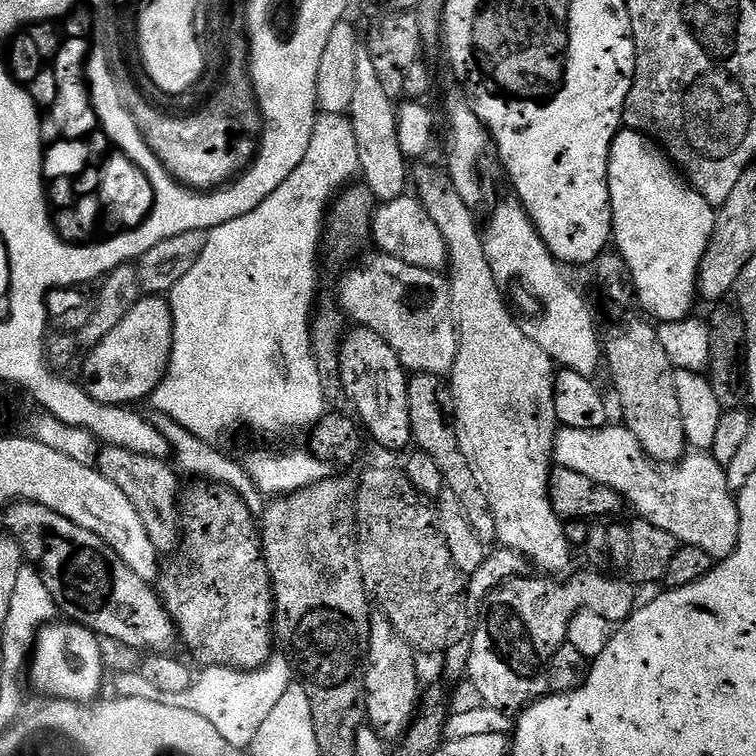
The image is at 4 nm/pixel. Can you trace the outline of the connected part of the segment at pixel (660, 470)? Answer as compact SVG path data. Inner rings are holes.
M605 426L594 430L574 430L561 427L556 434L554 460L559 467L574 470L590 478L590 482L602 482L602 486L610 486L625 501L628 500L636 507L635 515L642 520L649 520L658 530L666 530L674 534L681 544L698 546L712 556L713 561L719 562L736 550L736 530L738 517L736 501L730 485L727 471L710 454L696 450L685 455L683 460L667 466L661 466L644 453L644 447L634 438L634 434L623 426Z

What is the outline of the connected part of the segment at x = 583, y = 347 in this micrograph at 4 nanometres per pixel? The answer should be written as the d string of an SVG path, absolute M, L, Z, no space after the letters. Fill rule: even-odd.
M509 198L492 212L488 228L483 229L484 249L490 262L490 270L497 281L521 280L544 303L545 312L533 320L523 321L526 338L530 338L560 368L569 368L578 374L592 378L602 368L602 336L596 333L596 320L584 301L584 296L563 276L561 265L540 240L523 206Z

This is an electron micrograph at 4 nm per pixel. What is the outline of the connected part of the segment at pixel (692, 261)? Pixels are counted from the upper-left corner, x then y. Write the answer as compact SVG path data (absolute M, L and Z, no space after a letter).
M624 128L617 132L612 139L612 145L608 151L608 193L612 199L612 240L615 251L626 258L626 266L630 266L630 274L634 278L636 287L636 300L646 311L649 317L657 316L657 321L674 322L675 320L687 320L693 315L692 307L698 301L698 277L700 275L700 263L704 260L704 255L708 249L708 243L712 240L712 235L716 229L717 209L702 194L698 194L691 184L687 183L678 171L675 164L668 159L665 149L661 148L651 136L643 136L641 132L635 132L632 128Z

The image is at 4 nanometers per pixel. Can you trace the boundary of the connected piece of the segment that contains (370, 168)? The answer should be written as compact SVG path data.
M360 51L358 54L358 86L354 86L354 102L350 109L350 119L352 129L358 142L358 158L360 159L360 172L362 173L363 183L375 194L377 201L385 202L398 199L405 195L407 186L410 184L410 168L406 165L406 158L398 146L398 130L396 129L397 105L392 105L392 100L388 97L385 81L376 72L374 62L370 59L367 51Z

